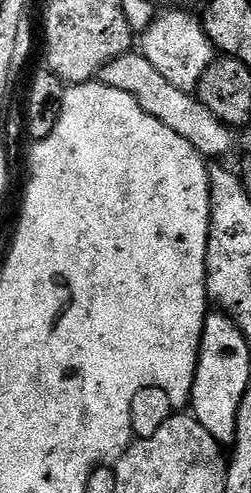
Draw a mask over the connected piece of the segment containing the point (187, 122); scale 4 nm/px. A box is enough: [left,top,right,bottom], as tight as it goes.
[97,52,232,158]

